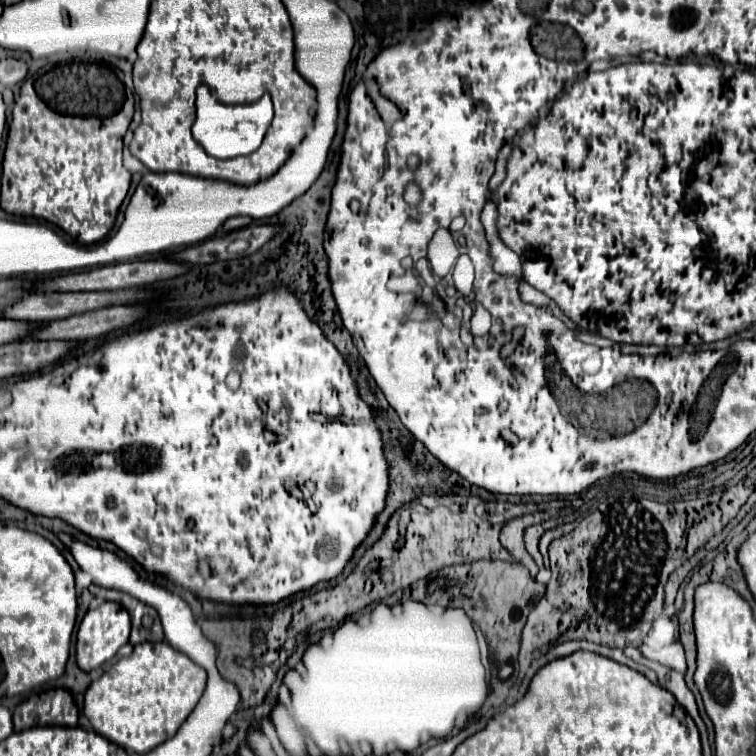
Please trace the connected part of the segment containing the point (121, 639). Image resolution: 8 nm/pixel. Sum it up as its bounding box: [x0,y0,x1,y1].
[77,601,131,671]

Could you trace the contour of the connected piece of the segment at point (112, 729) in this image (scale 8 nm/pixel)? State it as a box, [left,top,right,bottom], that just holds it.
[83,641,205,753]

